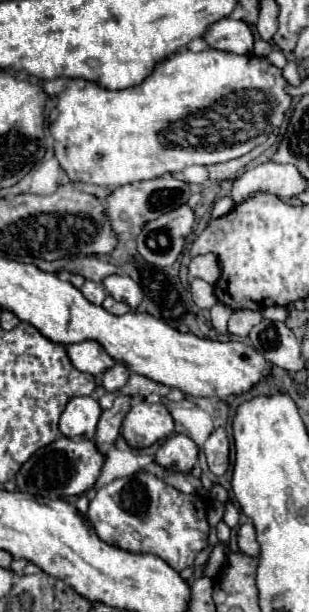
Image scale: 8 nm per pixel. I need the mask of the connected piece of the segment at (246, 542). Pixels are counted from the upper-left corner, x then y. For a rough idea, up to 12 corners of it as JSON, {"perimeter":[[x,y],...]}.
{"perimeter":[[245,522],[237,532],[239,550],[259,556],[253,524]]}

